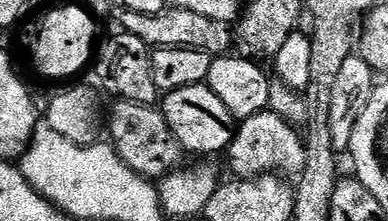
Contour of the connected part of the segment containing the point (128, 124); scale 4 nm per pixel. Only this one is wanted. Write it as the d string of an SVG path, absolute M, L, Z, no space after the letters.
M129 100L113 103L106 116L106 132L110 137L113 150L120 155L122 162L130 166L139 176L159 182L164 176L181 167L182 149L174 130L166 122L163 111L150 104L138 104Z

